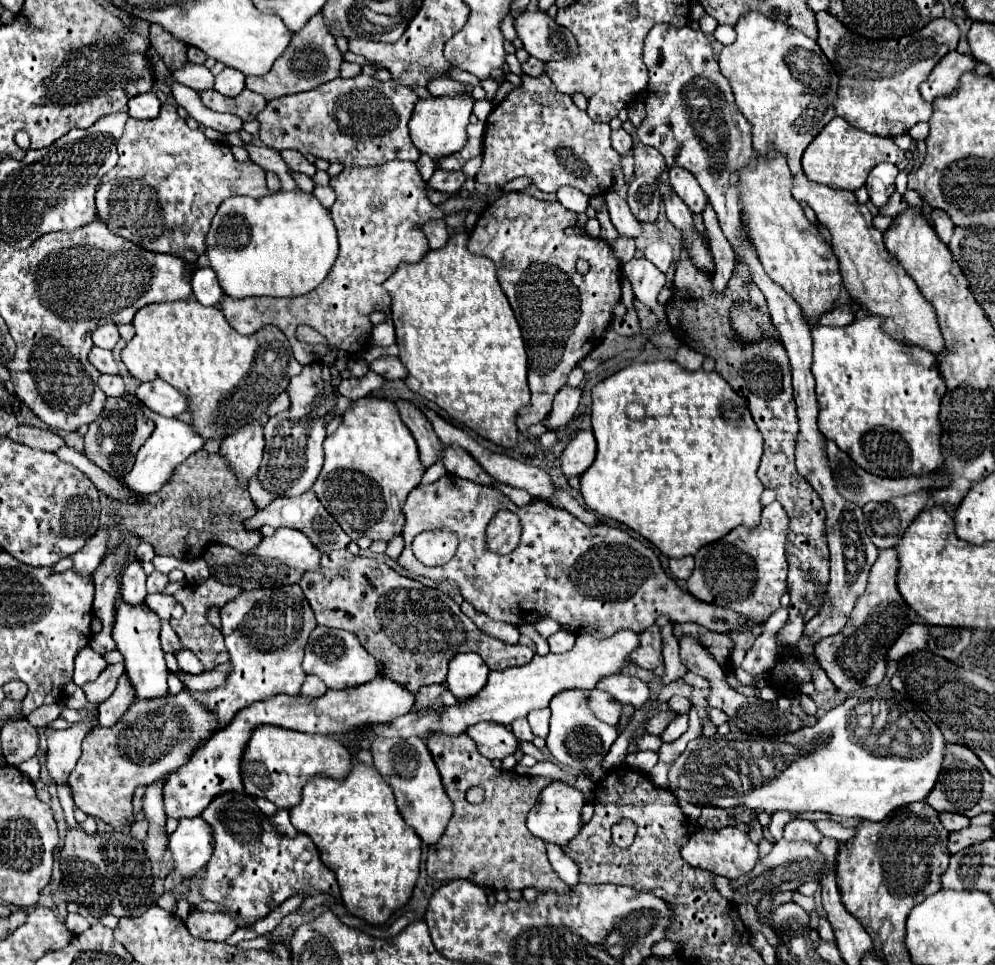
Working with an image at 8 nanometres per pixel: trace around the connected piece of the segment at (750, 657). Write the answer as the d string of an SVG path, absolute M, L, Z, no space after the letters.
M779 608L765 624L763 634L753 644L753 648L747 652L743 660L743 670L747 670L751 676L757 674L769 674L777 660L777 646L775 646L775 634L785 624L788 618L788 609Z

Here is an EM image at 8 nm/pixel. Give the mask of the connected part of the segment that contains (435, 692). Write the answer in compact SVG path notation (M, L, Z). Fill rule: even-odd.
M443 684L439 686L429 686L429 688L421 688L417 692L417 710L425 710L425 708L435 708L435 710L441 710L443 704L441 704L441 692L445 692L447 688Z

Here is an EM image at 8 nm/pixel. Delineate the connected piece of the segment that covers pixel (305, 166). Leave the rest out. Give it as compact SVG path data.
M282 150L280 154L291 171L300 172L307 176L313 176L317 172L317 168L303 154L299 154L297 150Z

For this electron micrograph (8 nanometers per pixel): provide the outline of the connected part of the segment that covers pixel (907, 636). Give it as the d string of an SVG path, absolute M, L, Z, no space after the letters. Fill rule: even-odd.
M911 624L889 648L887 660L901 660L903 656L907 656L915 650L923 650L927 646L927 640L929 640L927 626L925 624Z

